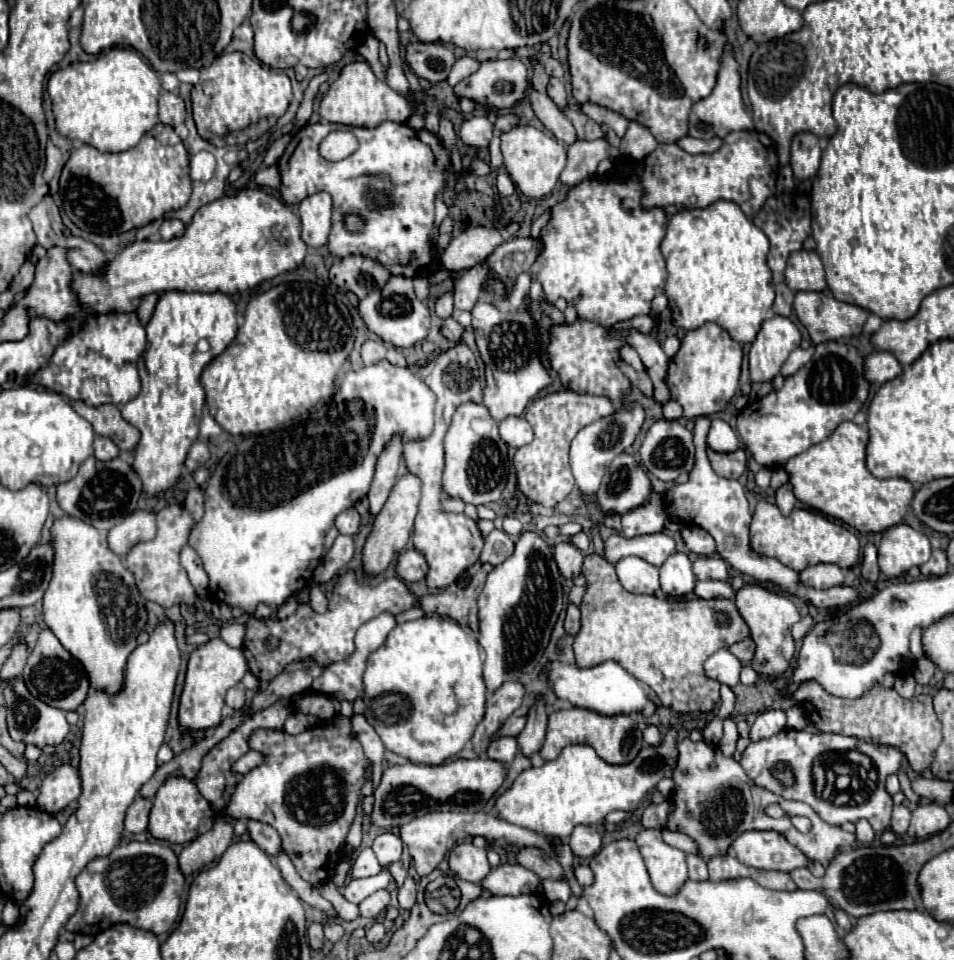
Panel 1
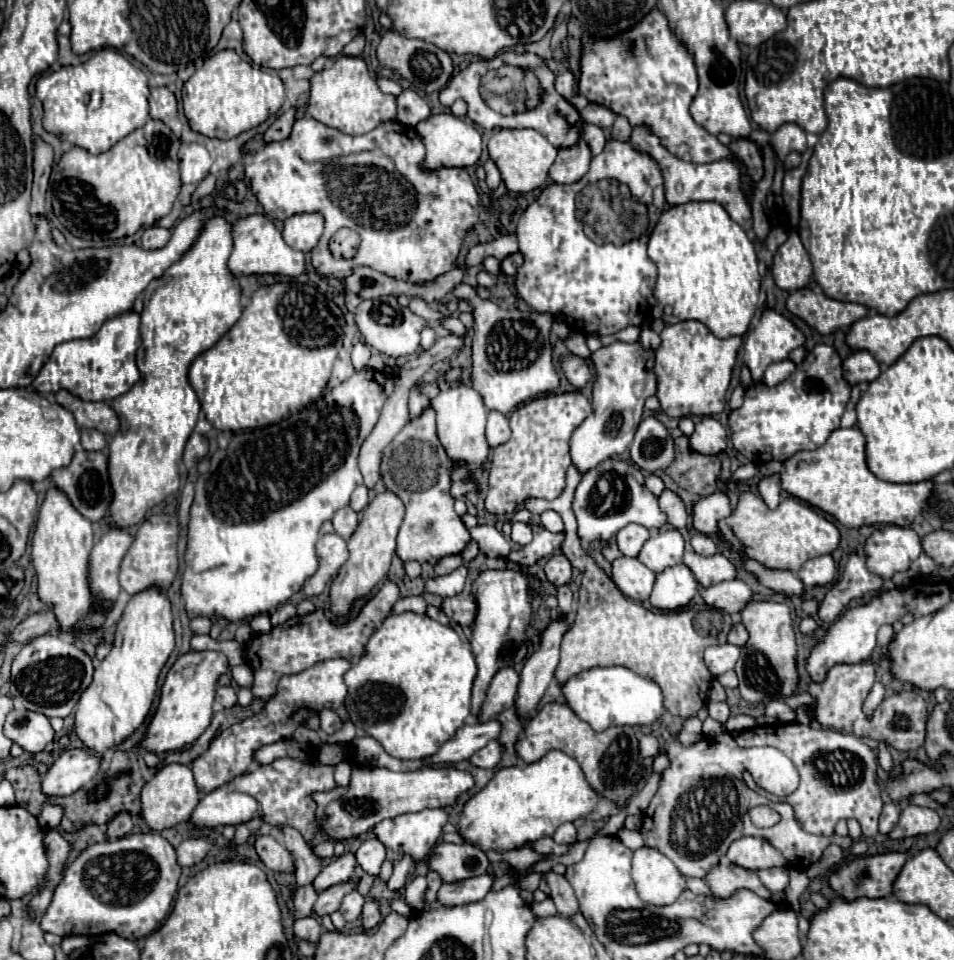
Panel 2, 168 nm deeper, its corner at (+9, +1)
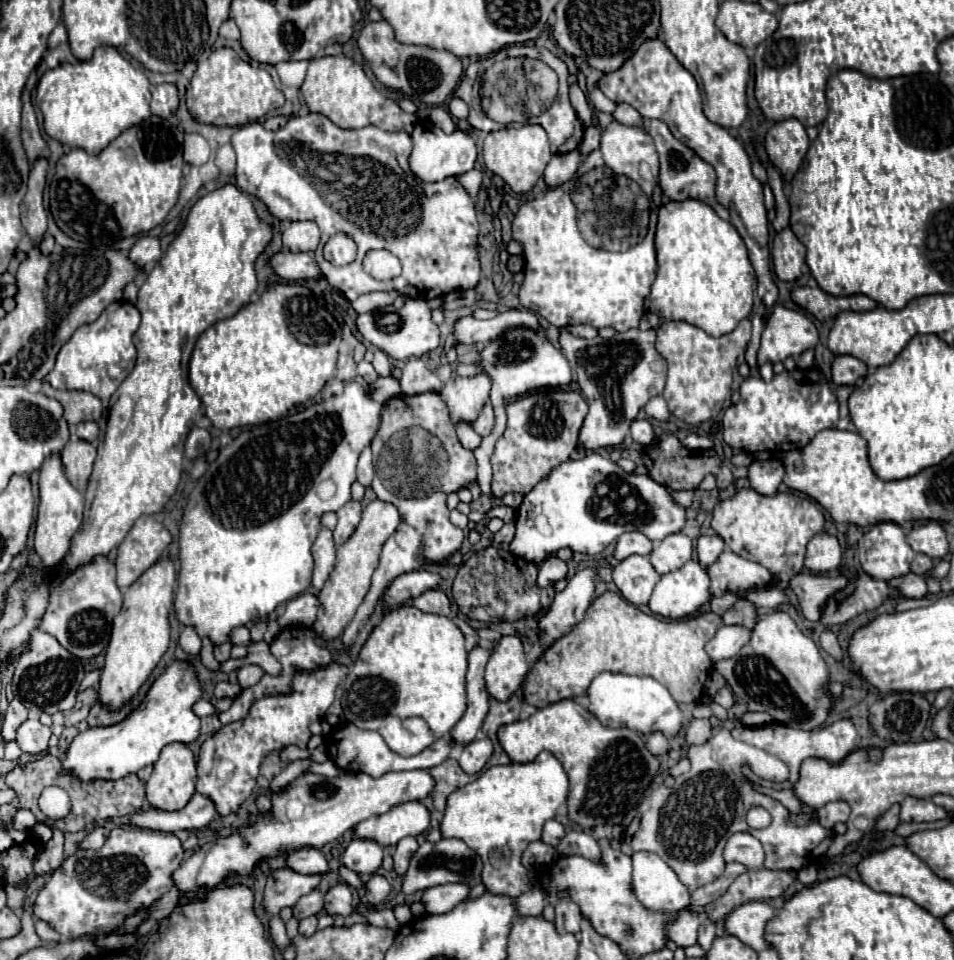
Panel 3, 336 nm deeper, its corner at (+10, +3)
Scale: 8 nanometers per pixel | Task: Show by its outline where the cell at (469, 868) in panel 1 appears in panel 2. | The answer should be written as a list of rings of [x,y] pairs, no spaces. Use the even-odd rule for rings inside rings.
[[[438,843],[430,853],[428,865],[442,877],[442,881],[452,883],[484,875],[490,863],[480,847]]]

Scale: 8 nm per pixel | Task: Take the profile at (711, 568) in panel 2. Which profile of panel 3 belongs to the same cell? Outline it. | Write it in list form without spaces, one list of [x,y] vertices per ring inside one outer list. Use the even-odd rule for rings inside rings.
[[[723,551],[721,559],[709,567],[711,591],[715,597],[725,593],[745,595],[749,589],[767,587],[773,583],[773,575],[759,563],[743,559],[733,551]]]

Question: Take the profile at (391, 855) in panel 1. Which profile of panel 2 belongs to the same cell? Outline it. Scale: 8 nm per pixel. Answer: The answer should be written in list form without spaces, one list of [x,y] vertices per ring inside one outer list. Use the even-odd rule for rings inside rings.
[[[368,839],[364,841],[358,851],[356,851],[356,857],[358,857],[358,865],[370,873],[370,875],[378,875],[380,873],[380,865],[384,863],[386,859],[386,847],[376,839]]]

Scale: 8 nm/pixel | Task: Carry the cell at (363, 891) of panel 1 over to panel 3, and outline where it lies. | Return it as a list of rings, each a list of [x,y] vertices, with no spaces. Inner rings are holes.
[[[311,891],[293,905],[295,919],[305,919],[309,915],[319,915],[319,913],[323,913],[323,893],[321,891]]]

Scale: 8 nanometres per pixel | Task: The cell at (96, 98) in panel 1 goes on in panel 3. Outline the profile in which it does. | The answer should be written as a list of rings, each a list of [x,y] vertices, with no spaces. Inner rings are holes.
[[[97,47],[93,59],[79,61],[75,65],[61,63],[59,67],[47,71],[36,86],[35,102],[43,113],[43,129],[51,139],[57,139],[69,147],[81,147],[89,155],[101,153],[117,135],[125,129],[147,121],[151,117],[151,83],[141,69],[135,69],[115,47]]]

